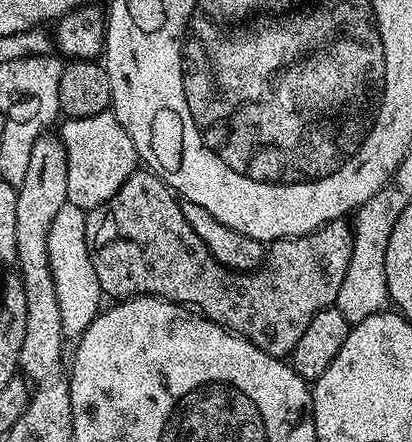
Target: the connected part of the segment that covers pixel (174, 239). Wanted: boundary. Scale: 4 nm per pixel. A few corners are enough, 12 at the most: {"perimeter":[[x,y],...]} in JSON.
{"perimeter":[[137,170],[85,215],[101,293],[163,296],[287,357],[335,305],[352,224],[235,272]]}

